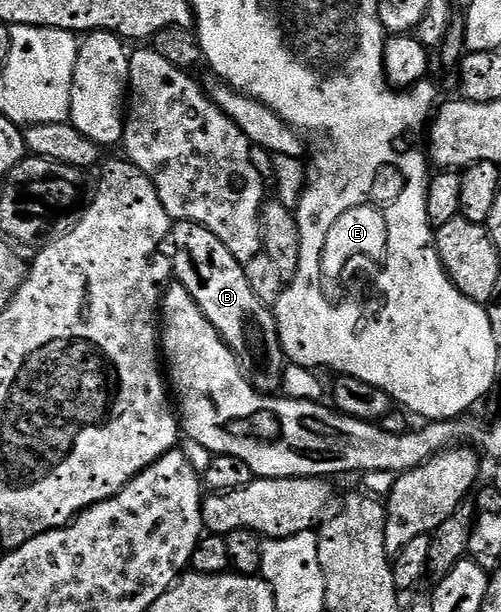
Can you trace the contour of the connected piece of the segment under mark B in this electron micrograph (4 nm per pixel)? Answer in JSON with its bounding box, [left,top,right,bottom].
[170,222,286,393]

